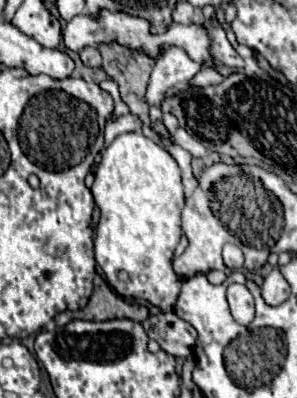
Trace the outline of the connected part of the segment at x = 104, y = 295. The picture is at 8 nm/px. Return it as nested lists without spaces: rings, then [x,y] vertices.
[[[97,276],[95,278],[95,290],[89,300],[89,304],[77,312],[61,312],[55,316],[55,326],[65,326],[71,320],[117,320],[117,318],[127,318],[135,322],[143,322],[147,318],[147,310],[141,306],[133,306],[125,302],[119,294],[115,294],[109,284]]]

